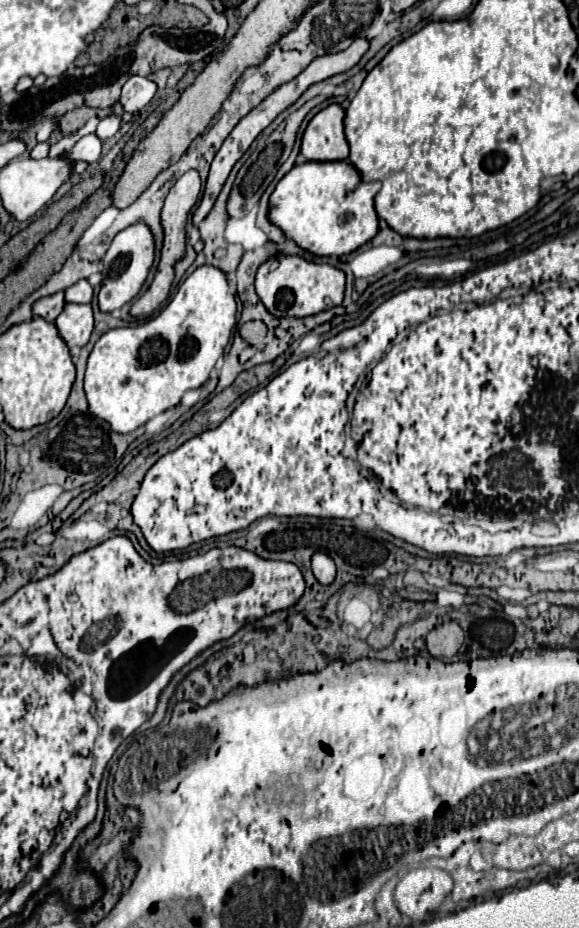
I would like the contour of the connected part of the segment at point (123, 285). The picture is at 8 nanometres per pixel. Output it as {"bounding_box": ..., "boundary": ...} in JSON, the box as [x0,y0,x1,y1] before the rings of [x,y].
{"bounding_box":[98,223,156,312],"boundary":[[[144,223],[133,224],[128,226],[128,230],[122,230],[120,234],[116,234],[116,238],[112,240],[108,252],[102,258],[102,264],[104,264],[102,274],[106,278],[102,282],[102,290],[98,292],[100,310],[114,312],[114,310],[122,308],[126,302],[130,302],[140,292],[142,284],[146,282],[148,272],[154,264],[154,256],[156,256],[154,234]]]}

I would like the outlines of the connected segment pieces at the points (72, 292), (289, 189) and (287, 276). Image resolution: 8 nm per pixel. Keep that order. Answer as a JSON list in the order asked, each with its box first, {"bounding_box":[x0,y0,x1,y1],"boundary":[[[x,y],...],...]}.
[{"bounding_box":[66,280,94,304],"boundary":[[[88,280],[76,282],[76,286],[70,286],[66,290],[66,302],[76,302],[76,304],[90,304],[94,298],[94,288]]]},{"bounding_box":[270,160,380,256],"boundary":[[[348,160],[304,162],[300,166],[294,166],[278,182],[274,194],[270,196],[270,220],[284,230],[286,238],[292,238],[300,248],[316,256],[350,254],[378,234],[378,214],[374,208],[374,198],[378,190],[380,182],[364,182],[360,178],[360,172]]]},{"bounding_box":[256,254,344,318],"boundary":[[[278,254],[266,260],[256,272],[256,292],[266,310],[278,318],[284,316],[312,316],[332,306],[338,306],[344,298],[344,272],[330,264],[314,264],[300,256]]]}]

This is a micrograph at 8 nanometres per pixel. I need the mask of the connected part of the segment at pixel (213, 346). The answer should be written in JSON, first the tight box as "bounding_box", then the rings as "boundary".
{"bounding_box":[84,264,236,434],"boundary":[[[210,264],[198,266],[182,282],[170,304],[160,314],[136,326],[108,330],[96,342],[88,358],[88,368],[84,378],[84,392],[92,414],[110,422],[112,430],[128,434],[144,426],[150,418],[158,416],[160,412],[174,408],[186,390],[198,388],[208,380],[218,358],[230,344],[234,326],[236,326],[236,296],[230,290],[226,274]]]}

